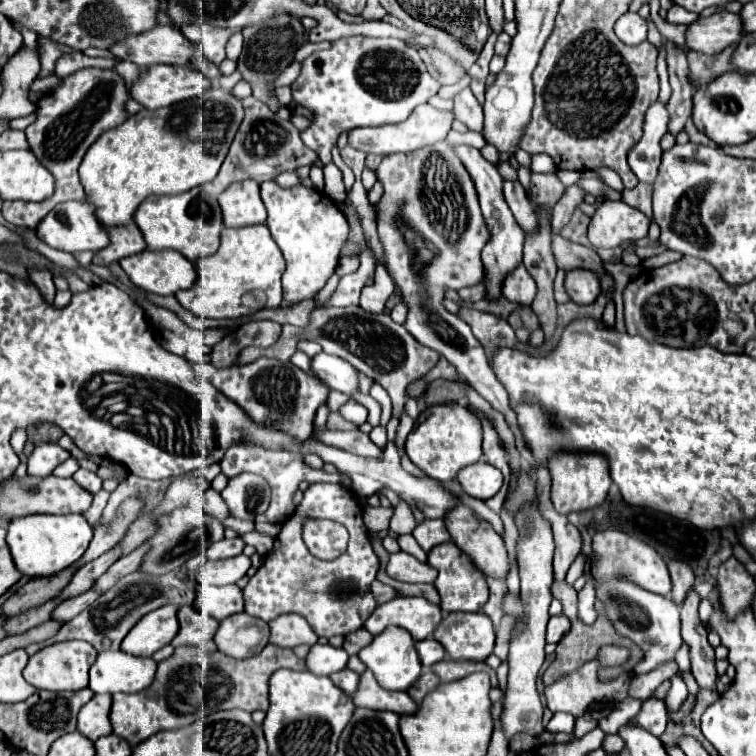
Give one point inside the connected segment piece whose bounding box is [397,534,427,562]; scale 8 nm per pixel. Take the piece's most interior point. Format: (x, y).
(407, 542)

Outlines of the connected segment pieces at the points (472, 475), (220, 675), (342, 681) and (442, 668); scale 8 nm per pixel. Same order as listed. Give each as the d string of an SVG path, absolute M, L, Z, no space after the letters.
M483 460L463 468L459 472L457 480L461 482L461 488L465 490L465 494L479 498L479 500L489 500L503 486L501 470L497 470L495 466L483 462Z
M267 644L261 650L261 654L245 660L235 660L219 650L215 650L213 654L205 652L205 656L203 652L199 652L197 662L193 662L193 656L189 660L167 658L159 664L157 676L149 688L135 694L113 694L113 706L111 706L113 734L125 738L131 746L137 746L161 730L175 730L189 726L197 718L203 718L205 714L217 710L231 710L231 708L241 708L247 712L267 710L269 708L267 680L279 668L307 670L305 660L297 658L293 650L279 648L273 644Z
M345 668L345 670L337 672L337 674L331 674L329 678L333 680L333 684L337 688L341 688L349 696L353 696L355 690L357 690L357 686L359 686L359 674L353 672L353 670L349 670L349 668Z
M441 660L431 666L431 670L441 678L441 682L451 682L451 680L461 680L473 672L487 672L491 676L491 684L497 686L495 670L489 668L485 662L455 662L455 660Z

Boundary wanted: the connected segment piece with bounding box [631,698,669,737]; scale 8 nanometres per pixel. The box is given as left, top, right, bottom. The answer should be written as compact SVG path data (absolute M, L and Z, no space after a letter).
M649 698L643 702L641 712L631 720L649 730L654 736L660 737L667 727L669 721L665 704L661 700Z

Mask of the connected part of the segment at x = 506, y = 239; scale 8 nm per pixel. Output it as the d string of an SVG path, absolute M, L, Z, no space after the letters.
M455 146L455 152L459 154L459 160L467 166L473 182L475 182L475 188L477 188L477 194L479 194L479 202L481 202L481 210L483 210L483 218L485 218L485 226L489 230L489 240L481 252L481 258L483 258L483 266L485 266L485 272L487 272L487 298L497 298L501 294L501 282L503 278L521 262L523 254L523 230L517 226L517 220L513 218L505 198L503 198L503 179L500 176L496 165L487 162L481 152L473 146Z

